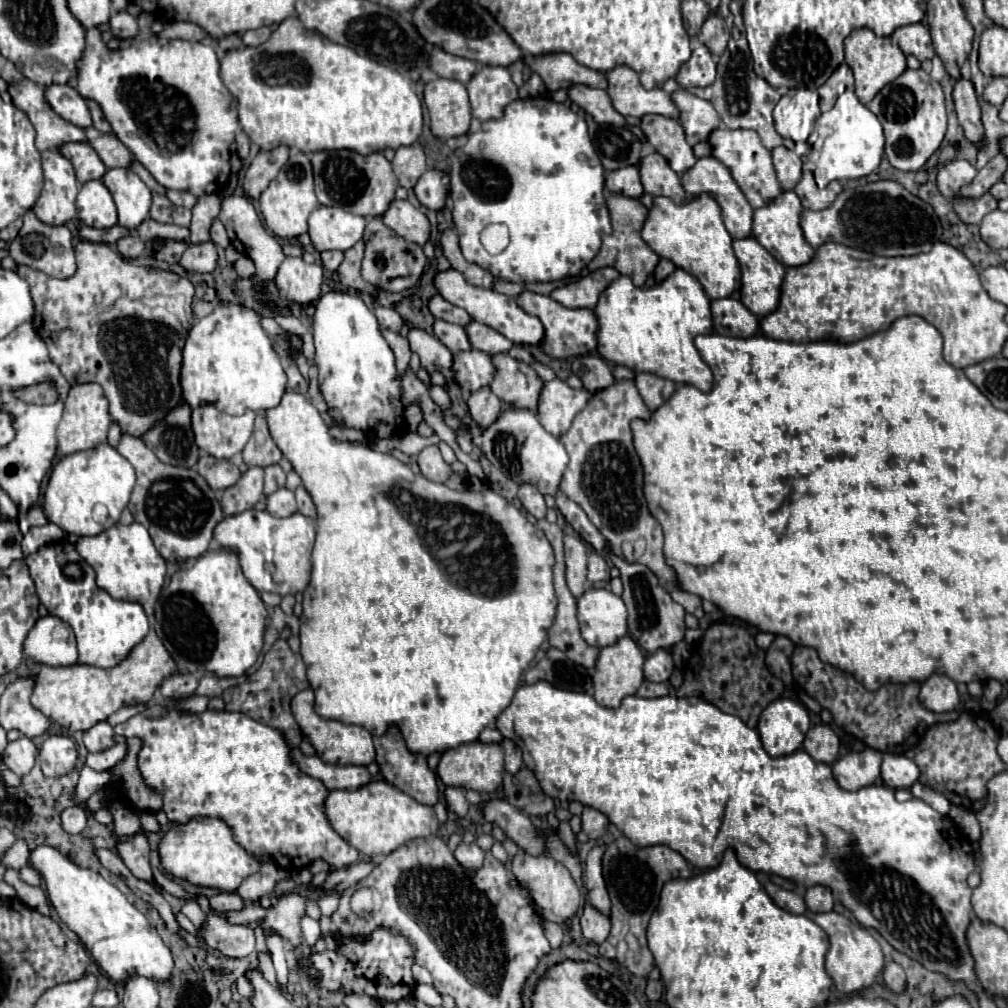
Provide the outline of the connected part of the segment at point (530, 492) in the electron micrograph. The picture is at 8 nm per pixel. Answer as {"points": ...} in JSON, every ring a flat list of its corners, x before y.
{"points":[[520,484,518,490,518,498,522,502,522,506,534,516,534,518,544,518,546,514,546,504,544,504,544,496,538,492,538,488,534,488,532,484]]}

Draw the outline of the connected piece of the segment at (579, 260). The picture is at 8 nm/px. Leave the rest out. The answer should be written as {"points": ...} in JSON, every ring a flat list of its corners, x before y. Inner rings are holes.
{"points":[[548,96,514,100,504,108,502,118,482,122,482,128,450,154,448,174,452,220,462,254,468,262,486,268,496,278,524,284,552,282,578,274,598,254,602,236,612,232,604,198,604,168,590,142,588,126,580,114],[492,222,504,222,510,228,510,244,496,256,488,254,480,244,482,228]]}

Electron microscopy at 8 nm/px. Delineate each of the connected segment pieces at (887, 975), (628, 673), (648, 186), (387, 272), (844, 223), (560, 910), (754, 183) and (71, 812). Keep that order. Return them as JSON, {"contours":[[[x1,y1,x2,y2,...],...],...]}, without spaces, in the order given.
{"contours":[[[888,960,888,962,884,964,882,978,884,978,884,984,886,984,892,992,902,992,904,986,906,986,904,968,902,968,900,964,896,964,894,960]],[[622,636,616,644,602,648,600,656,596,660,594,676,592,676,594,698,606,708,618,708,624,696,636,694,636,690,640,688,640,684,644,680,642,666,644,666,644,654,630,636]],[[648,154,640,160,640,180,644,186,644,192,652,196,668,196,676,204,686,202,686,192,680,184,680,176,668,166,666,158,660,154]],[[374,218,366,224,364,242,366,242,366,254,362,262,362,278,366,282,388,292,402,292,418,284,422,270,426,266,426,256,418,244,398,236,394,230,384,226,380,218]],[[892,180,846,188,838,194,832,206,824,210,802,210,800,226,812,248,832,240,880,256,914,256,928,252,942,236,942,226,932,206]],[[520,850,512,858,510,870,512,870,512,874,516,876,518,882,524,882,530,888,530,896,542,908,544,920,556,922,556,924,564,924,566,918,574,916,574,912,578,910,580,900,582,900,582,894,580,894,576,882,572,880,570,872,566,870,564,864,552,860,550,856,532,856,532,854]],[[718,126,716,130,710,132,708,144,712,146,712,156,718,158,726,168,730,168,734,182,738,188,744,192,746,200,750,202,752,208,764,206,768,200,776,198,782,190,778,186,774,166,772,166,772,156,770,150,766,150,760,144,760,138,754,130,730,130,724,126]],[[70,806,60,816,62,828,68,834,80,834,86,828,86,812,82,806]]]}

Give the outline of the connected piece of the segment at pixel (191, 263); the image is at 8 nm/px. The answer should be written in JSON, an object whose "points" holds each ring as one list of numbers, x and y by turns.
{"points":[[202,242,190,246,180,260,180,266,188,272,212,272,218,264,218,250,212,242]]}

